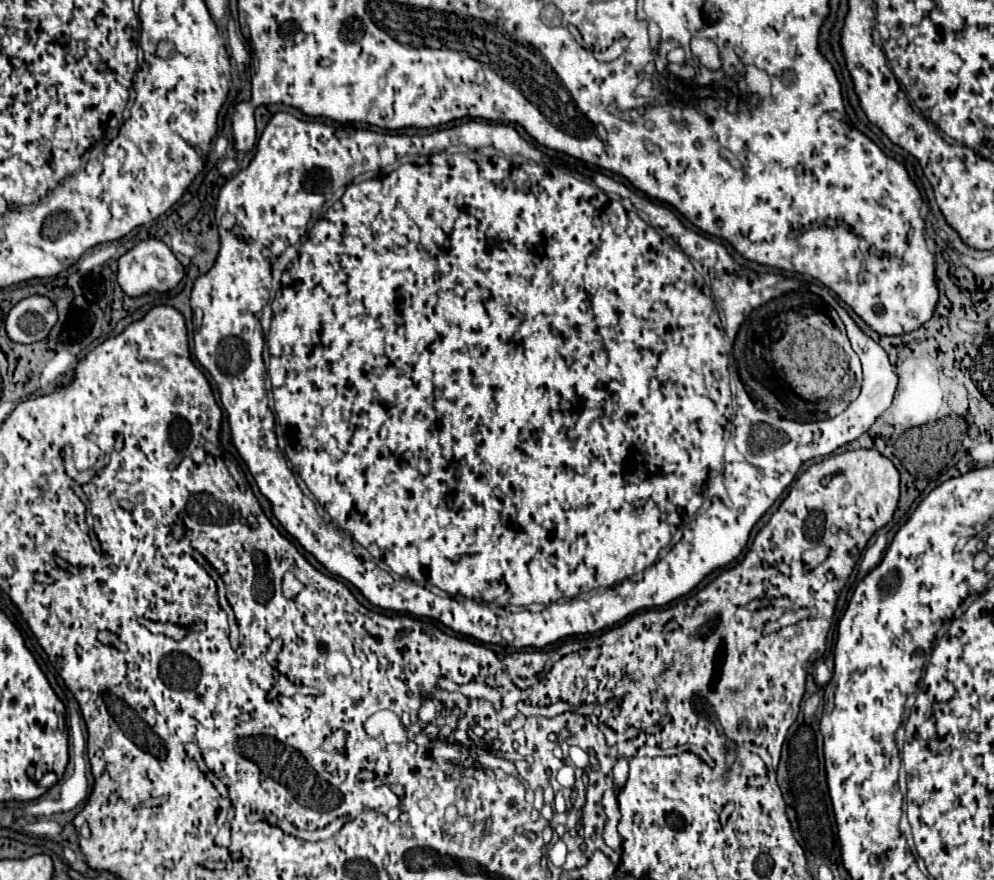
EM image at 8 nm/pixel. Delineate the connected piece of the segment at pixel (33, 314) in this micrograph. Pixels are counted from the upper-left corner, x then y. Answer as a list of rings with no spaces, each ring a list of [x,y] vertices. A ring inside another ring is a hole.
[[[43,295],[19,301],[7,315],[7,337],[15,343],[31,345],[43,341],[57,323],[55,305]]]

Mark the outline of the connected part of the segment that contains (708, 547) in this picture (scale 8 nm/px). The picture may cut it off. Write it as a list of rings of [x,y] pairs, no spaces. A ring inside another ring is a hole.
[[[275,113],[259,137],[257,153],[249,163],[249,167],[239,171],[233,179],[229,179],[219,193],[217,217],[225,213],[235,215],[237,225],[233,231],[219,227],[219,235],[221,235],[219,257],[211,267],[211,271],[195,281],[191,293],[191,307],[203,311],[201,327],[195,329],[195,357],[211,373],[221,393],[221,403],[229,415],[233,445],[237,447],[239,455],[245,459],[261,493],[271,501],[273,513],[279,519],[279,523],[285,527],[285,531],[293,535],[333,575],[349,579],[361,593],[365,593],[365,597],[373,605],[391,611],[407,611],[417,617],[437,619],[445,627],[453,629],[455,633],[473,637],[481,643],[499,643],[501,627],[511,627],[515,633],[513,645],[519,649],[521,647],[543,649],[555,643],[557,639],[569,635],[595,633],[623,621],[625,617],[629,617],[639,609],[663,607],[693,591],[709,573],[729,565],[743,551],[753,525],[791,485],[799,467],[809,459],[825,457],[835,449],[861,437],[875,423],[875,419],[891,405],[897,387],[897,375],[889,363],[885,349],[855,325],[849,313],[836,305],[834,297],[827,288],[811,284],[808,287],[810,292],[822,297],[828,306],[833,307],[847,327],[847,335],[853,345],[853,351],[859,355],[863,363],[861,393],[841,415],[817,423],[797,423],[791,419],[783,419],[779,415],[771,415],[765,409],[757,409],[750,395],[745,395],[747,391],[741,389],[739,395],[736,395],[738,386],[744,384],[737,371],[730,367],[727,371],[727,354],[730,356],[737,329],[747,319],[747,315],[753,309],[761,307],[763,303],[783,295],[787,289],[793,289],[793,279],[773,273],[761,273],[753,281],[745,277],[737,277],[735,263],[727,253],[727,249],[687,229],[671,209],[657,205],[647,197],[629,191],[625,185],[609,179],[607,187],[611,187],[613,193],[631,199],[631,203],[642,215],[639,216],[635,211],[627,211],[619,201],[609,199],[603,193],[603,189],[599,189],[597,185],[583,183],[559,169],[547,169],[537,163],[513,161],[513,157],[517,155],[531,159],[533,155],[531,151],[533,147],[517,135],[511,124],[469,121],[459,127],[435,131],[429,135],[389,135],[369,129],[355,131],[353,127],[333,127],[317,121],[299,121],[291,113]],[[361,173],[373,173],[373,177],[361,183],[353,183],[353,179]],[[339,187],[347,187],[347,189],[341,199],[331,203],[331,197]],[[565,211],[567,213],[571,211],[571,219],[587,219],[587,225],[563,225]],[[291,225],[309,225],[309,229],[307,233],[303,233],[307,237],[299,247],[299,257],[291,261],[289,267],[283,271],[281,289],[277,291],[275,301],[271,303],[273,321],[269,329],[269,355],[271,355],[269,377],[273,383],[277,419],[281,423],[277,425],[277,433],[275,433],[275,417],[267,405],[267,389],[265,389],[265,379],[267,379],[267,369],[263,363],[265,337],[259,323],[261,309],[265,307],[265,303],[269,303],[271,297],[273,265],[271,259],[263,255],[263,249],[285,251],[287,247],[295,245],[293,241],[295,233],[291,233],[293,231]],[[653,225],[669,225],[669,229],[665,229],[664,232]],[[275,227],[287,227],[289,233],[277,233],[275,239]],[[672,237],[675,237],[679,245]],[[688,255],[699,259],[703,257],[701,263],[709,268],[710,281],[693,269]],[[723,345],[728,345],[726,348],[728,353],[725,353]],[[286,446],[287,459],[301,475],[309,491],[331,515],[333,523],[325,523],[323,517],[317,513],[315,503],[301,491],[293,471],[287,465],[285,455],[281,453],[285,451]],[[347,535],[351,535],[373,557],[371,559],[359,557],[355,553],[355,545],[351,537]],[[665,547],[669,547],[671,551],[667,555],[667,561],[661,559],[657,567],[659,552]],[[379,561],[383,561],[393,573],[401,575],[401,579],[395,579],[389,571],[385,571],[379,565]],[[641,571],[645,573],[641,581],[637,583],[623,581]],[[413,581],[431,583],[443,589],[445,593],[449,593],[447,595],[449,599],[443,599],[431,593],[427,587],[415,585]],[[559,599],[561,599],[561,607],[545,607],[539,613],[525,609],[525,605],[531,603],[551,605]]]

